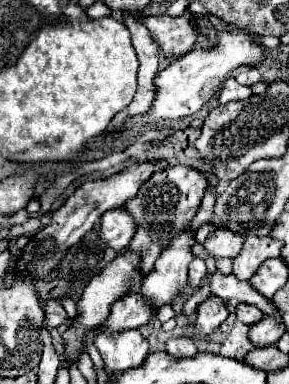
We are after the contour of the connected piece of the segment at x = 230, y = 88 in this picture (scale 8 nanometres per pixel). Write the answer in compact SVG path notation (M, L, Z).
M228 78L222 84L222 90L218 94L218 102L220 104L228 104L232 100L246 100L252 96L252 88L250 86L242 86L236 82L236 78Z

